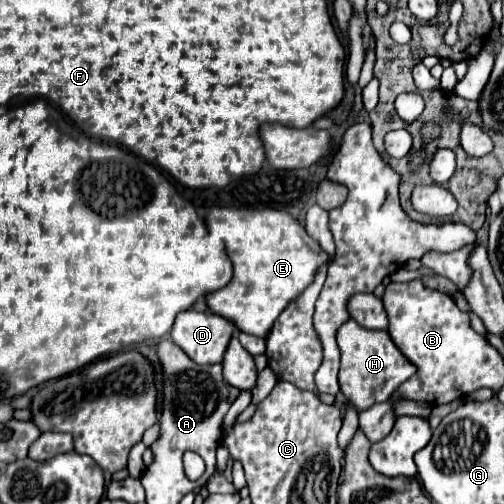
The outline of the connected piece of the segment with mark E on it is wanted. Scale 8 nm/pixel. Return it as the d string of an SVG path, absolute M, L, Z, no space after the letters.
M200 206L199 216L207 221L209 233L225 243L227 257L233 263L231 281L223 289L205 295L207 307L231 319L239 331L265 339L287 303L313 281L315 269L331 261L329 255L285 211Z

